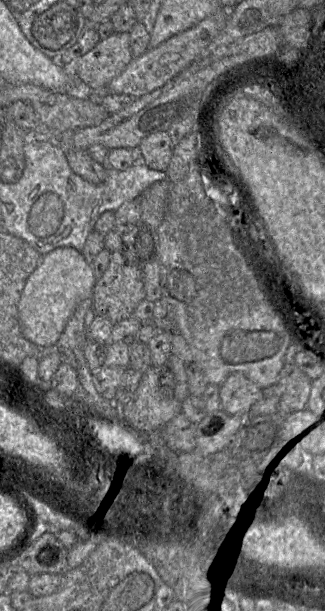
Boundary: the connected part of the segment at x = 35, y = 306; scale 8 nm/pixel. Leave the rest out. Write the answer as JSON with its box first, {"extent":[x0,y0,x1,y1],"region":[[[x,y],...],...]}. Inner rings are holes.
{"extent":[18,247,96,345],"region":[[[60,247],[42,256],[38,267],[28,277],[18,303],[18,317],[23,336],[35,345],[55,345],[80,302],[92,298],[96,277],[81,251]]]}

